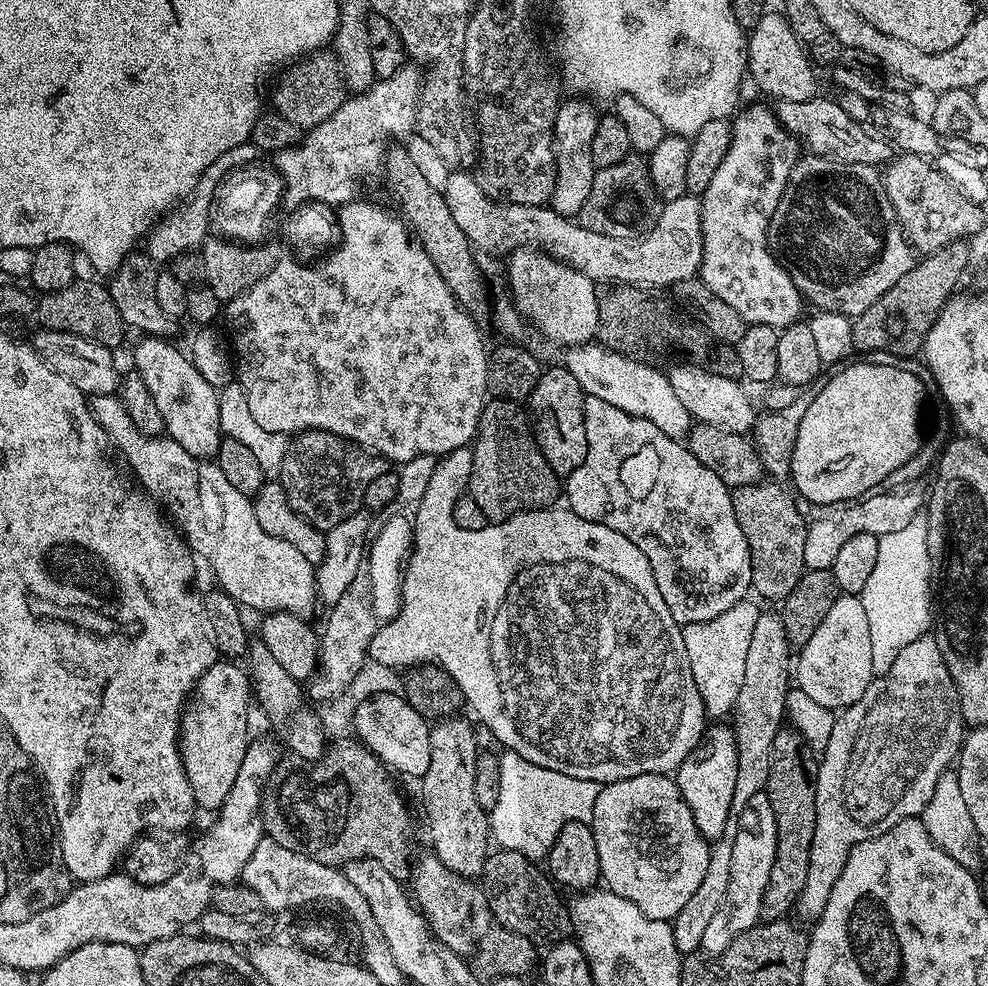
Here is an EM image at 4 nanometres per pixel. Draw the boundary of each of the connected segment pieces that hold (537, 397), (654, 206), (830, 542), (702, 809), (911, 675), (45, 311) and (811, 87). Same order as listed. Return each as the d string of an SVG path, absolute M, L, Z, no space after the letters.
M557 366L545 367L541 371L538 382L526 401L538 446L546 462L550 462L550 466L561 478L567 478L574 470L578 470L578 466L582 466L582 458L586 458L588 443L584 425L584 397L584 392L578 386L578 378L574 378L568 368Z
M629 154L622 158L622 162L614 162L614 166L596 169L594 186L590 186L586 202L582 202L578 222L586 226L586 230L594 230L594 234L630 240L647 232L654 222L658 222L661 207L660 195L654 190L648 173L647 159L640 154Z
M880 490L876 494L880 500L872 500L867 495L864 498L868 504L860 499L850 500L842 504L834 504L823 509L821 516L816 516L807 521L806 530L806 554L804 555L804 566L807 571L829 570L834 558L838 558L838 550L854 534L874 534L885 536L894 534L894 530L903 530L910 522L918 519L922 512L922 505L926 496L922 491L916 490Z
M712 722L707 725L694 750L680 763L674 773L674 779L686 806L690 806L690 814L694 816L694 826L711 842L716 840L726 830L726 818L730 818L730 802L734 798L734 782L738 782L738 746L736 745L736 730L731 723Z
M925 634L910 642L910 646L903 648L887 665L885 672L888 672L885 676L877 675L869 682L862 698L835 717L829 742L819 757L810 870L806 870L806 886L802 886L794 909L801 921L820 919L822 910L826 910L826 902L830 902L830 890L834 890L834 882L838 882L842 866L846 866L846 858L850 858L854 846L878 838L878 834L886 834L886 830L898 826L898 822L922 816L930 798L934 797L938 778L949 771L964 742L966 725L958 702L958 690L942 658L942 650L938 650L931 635Z
M77 278L70 286L57 292L43 293L39 299L34 308L34 316L36 312L41 329L78 334L87 340L105 344L113 350L119 349L119 344L124 340L124 332L126 333L124 319L122 314L118 314L118 306L114 306L107 287L103 283L95 284L92 280Z
M765 11L760 21L747 33L746 47L747 75L766 95L773 96L773 101L806 102L817 95L816 76L812 73L814 65L805 45L800 43L794 30L790 30L788 20L779 11Z

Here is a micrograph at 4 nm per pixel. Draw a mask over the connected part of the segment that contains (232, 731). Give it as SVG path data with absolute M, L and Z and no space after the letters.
M217 662L202 674L180 721L180 757L201 809L219 810L226 802L250 743L248 707L253 707L254 689L249 673L236 664Z

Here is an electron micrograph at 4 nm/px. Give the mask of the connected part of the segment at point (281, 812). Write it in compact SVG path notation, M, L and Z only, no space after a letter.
M355 739L328 746L317 761L304 762L293 772L280 776L276 788L263 793L264 831L267 839L282 842L286 850L294 850L314 858L314 862L343 866L355 860L382 862L397 878L409 875L414 863L412 852L412 812L395 784L393 773L374 753Z

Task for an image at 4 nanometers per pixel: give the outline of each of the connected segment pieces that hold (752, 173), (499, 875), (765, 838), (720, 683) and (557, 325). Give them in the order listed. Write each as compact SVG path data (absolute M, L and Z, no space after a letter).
M752 104L749 108L743 108L735 113L731 121L730 150L726 150L726 158L722 158L710 186L706 186L704 195L699 197L702 218L702 262L698 279L706 286L710 286L710 290L714 290L714 294L718 294L722 302L738 310L745 325L765 324L779 330L797 323L801 319L800 311L806 308L806 301L794 286L790 274L773 256L768 246L768 227L774 210L786 190L786 182L790 178L792 168L797 162L798 140L780 124L771 107L763 108L760 104Z
M493 851L484 861L482 887L495 923L530 938L533 944L551 946L573 935L568 904L560 901L561 893L557 885L549 879L539 863L526 859L522 854Z
M767 791L754 794L750 798L740 819L740 829L734 838L734 851L730 857L730 886L726 886L726 898L706 925L701 949L708 956L722 954L738 934L750 930L761 923L762 894L766 894L766 882L770 882L770 870L774 867L774 854L778 846L778 826L774 822L774 810L770 806Z
M745 598L730 606L718 618L710 618L710 622L683 625L682 642L686 642L686 654L690 658L690 670L694 674L694 682L698 686L698 694L704 703L705 713L712 718L724 718L736 707L738 690L742 690L742 678L746 675L746 653L750 651L750 638L754 635L754 626L761 614L759 607L751 604L751 599Z
M518 248L507 260L511 303L531 327L533 324L546 339L563 346L587 344L595 337L598 288L593 280L535 248Z

